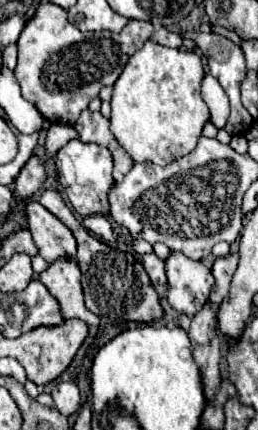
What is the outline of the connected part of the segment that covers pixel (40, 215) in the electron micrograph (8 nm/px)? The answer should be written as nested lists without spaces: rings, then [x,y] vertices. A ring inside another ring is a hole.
[[[29,199],[23,211],[27,217],[27,229],[33,235],[39,255],[47,263],[55,261],[55,257],[75,259],[75,237],[51,211],[35,199]]]

